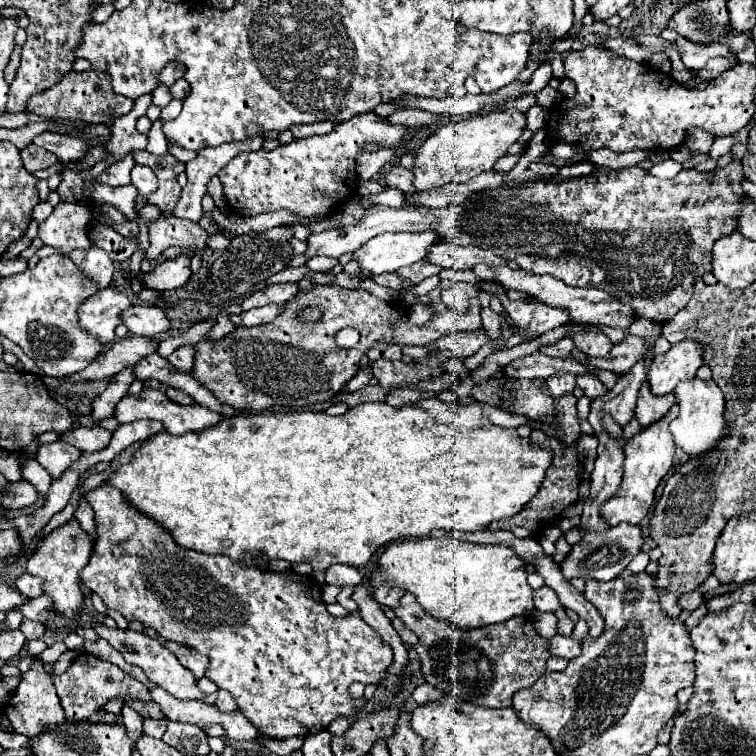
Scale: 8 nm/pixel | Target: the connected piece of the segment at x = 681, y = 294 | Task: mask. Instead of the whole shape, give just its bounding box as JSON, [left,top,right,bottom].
[307,161,749,323]

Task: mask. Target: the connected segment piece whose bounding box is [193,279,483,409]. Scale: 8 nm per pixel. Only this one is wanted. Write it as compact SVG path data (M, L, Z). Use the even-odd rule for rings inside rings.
M445 279L427 295L415 295L417 303L431 305L435 311L429 323L417 327L409 323L405 305L397 305L395 309L395 305L377 299L363 289L351 291L337 285L311 285L309 291L297 291L297 295L287 301L283 317L269 323L269 333L263 331L263 327L235 329L219 343L209 343L207 337L197 343L193 377L197 377L197 381L215 393L215 397L221 397L225 405L249 405L251 409L267 409L269 405L287 407L289 401L291 407L329 401L329 397L335 397L347 385L347 381L357 375L359 361L379 341L395 345L429 345L453 331L483 329L477 291L479 289L471 283L455 283ZM453 285L461 287L471 299L471 307L465 315L453 313L443 303L441 293ZM303 305L321 305L325 309L321 321L313 325L297 321L297 311ZM345 327L353 327L361 333L361 339L353 349L343 349L335 343L335 333Z

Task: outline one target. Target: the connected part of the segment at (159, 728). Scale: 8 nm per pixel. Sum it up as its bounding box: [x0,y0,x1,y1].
[143,719,167,739]

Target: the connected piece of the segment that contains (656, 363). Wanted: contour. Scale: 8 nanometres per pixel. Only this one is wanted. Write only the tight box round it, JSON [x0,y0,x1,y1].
[647,339,703,395]

